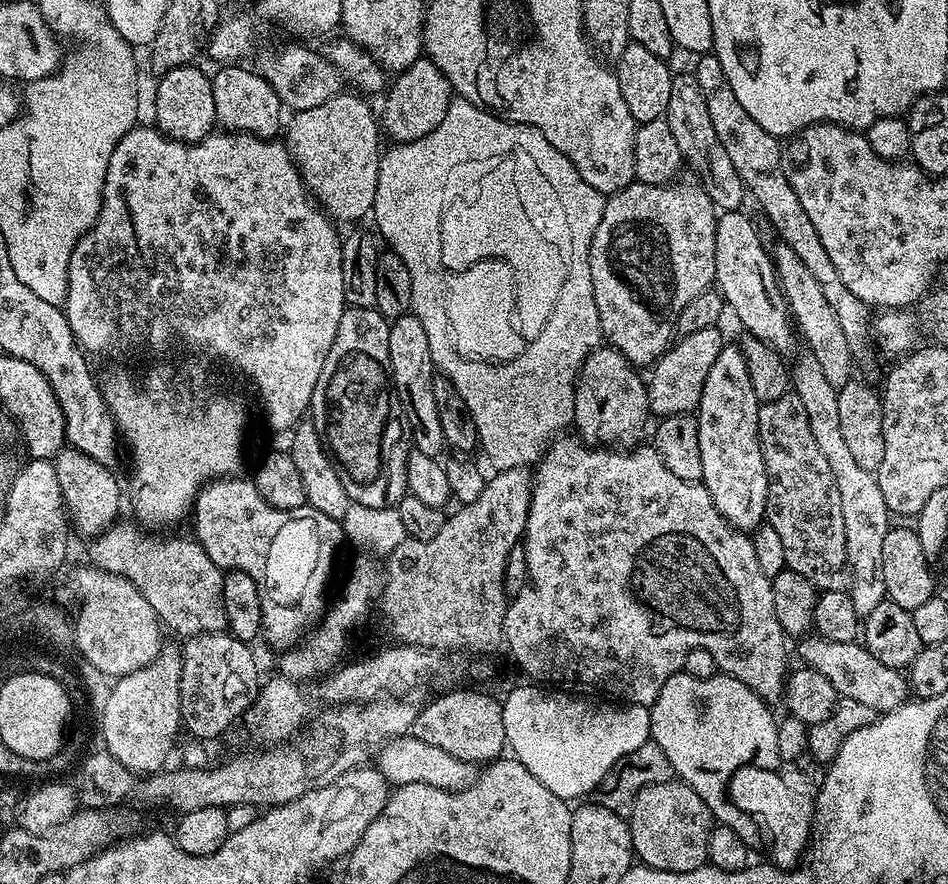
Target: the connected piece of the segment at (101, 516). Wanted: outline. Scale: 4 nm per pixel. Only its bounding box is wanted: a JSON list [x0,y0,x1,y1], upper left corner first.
[52,446,120,536]

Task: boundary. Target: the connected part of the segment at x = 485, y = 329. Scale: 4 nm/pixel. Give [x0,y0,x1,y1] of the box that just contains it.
[448,258,520,359]

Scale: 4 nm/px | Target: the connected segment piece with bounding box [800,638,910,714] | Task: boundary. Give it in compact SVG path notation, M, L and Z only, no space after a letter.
M819 638L808 639L803 641L805 644L800 648L801 654L804 655L803 663L822 674L826 682L834 686L837 697L844 699L845 696L846 699L852 700L848 702L853 705L869 713L876 712L872 714L892 712L909 699L910 689L905 673L878 662L878 658L874 658L874 654L870 654L868 649L859 643L843 644Z

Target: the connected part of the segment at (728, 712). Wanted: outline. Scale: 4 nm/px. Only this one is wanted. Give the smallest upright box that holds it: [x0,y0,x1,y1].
[650,670,782,850]

